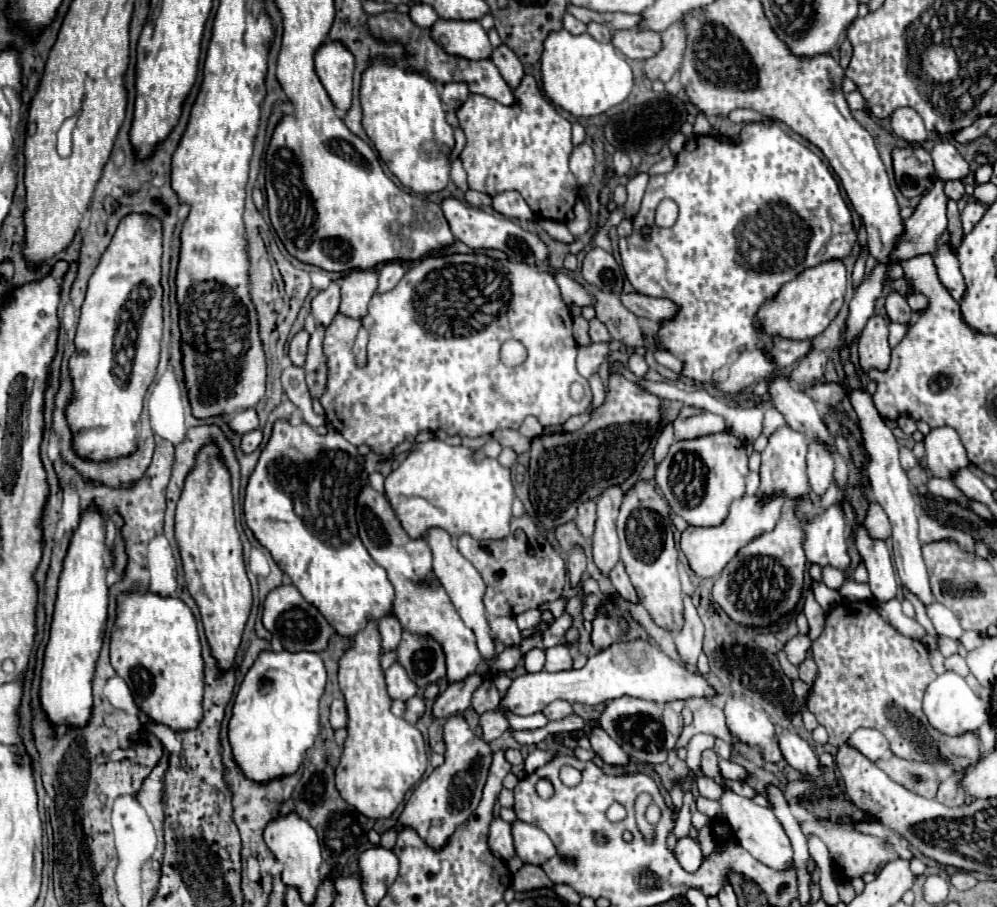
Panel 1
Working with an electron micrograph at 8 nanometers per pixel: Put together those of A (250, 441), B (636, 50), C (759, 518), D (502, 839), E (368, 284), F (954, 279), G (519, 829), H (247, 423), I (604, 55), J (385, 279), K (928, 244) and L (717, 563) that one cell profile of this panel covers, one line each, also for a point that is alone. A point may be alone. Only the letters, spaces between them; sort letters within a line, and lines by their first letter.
A
B
C L
D
E
F
G
H
I
J
K

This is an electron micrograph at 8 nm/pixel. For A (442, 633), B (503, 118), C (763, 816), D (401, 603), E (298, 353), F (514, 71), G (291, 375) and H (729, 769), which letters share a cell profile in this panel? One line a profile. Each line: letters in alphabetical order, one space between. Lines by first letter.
A D
B
C
E
F
G
H

